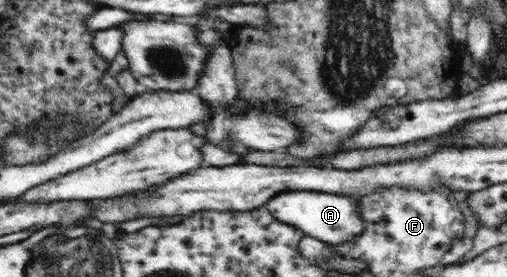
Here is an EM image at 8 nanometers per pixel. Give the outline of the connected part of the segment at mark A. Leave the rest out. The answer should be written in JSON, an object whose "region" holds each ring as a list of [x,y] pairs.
{"region":[[[308,190],[282,191],[274,195],[265,206],[278,221],[296,227],[297,235],[309,235],[327,244],[348,243],[364,231],[364,220],[360,216],[358,202],[350,196]]]}

